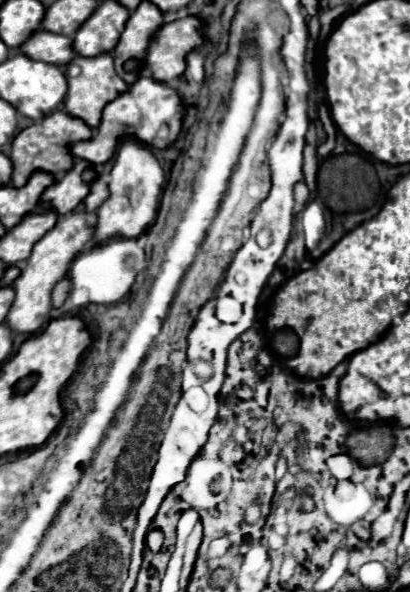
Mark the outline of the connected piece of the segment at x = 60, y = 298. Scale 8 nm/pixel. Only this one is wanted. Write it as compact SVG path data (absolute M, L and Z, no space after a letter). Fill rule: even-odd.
M62 279L60 283L56 283L56 287L52 291L52 305L56 309L62 307L64 301L66 301L66 297L68 297L68 293L70 293L70 281L68 279Z

